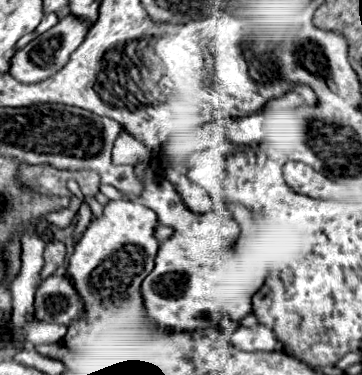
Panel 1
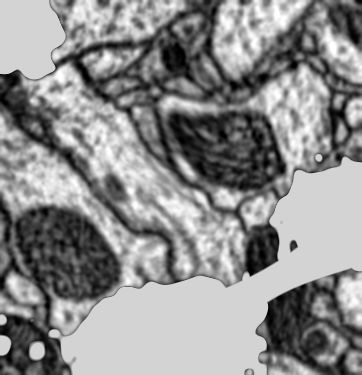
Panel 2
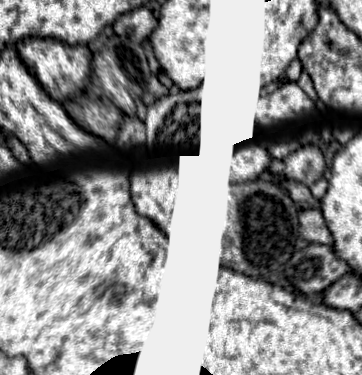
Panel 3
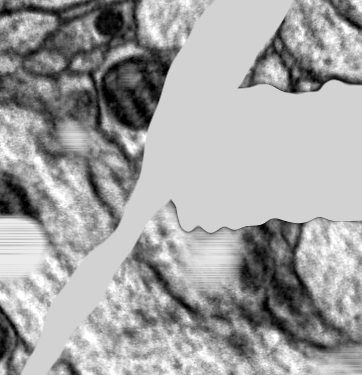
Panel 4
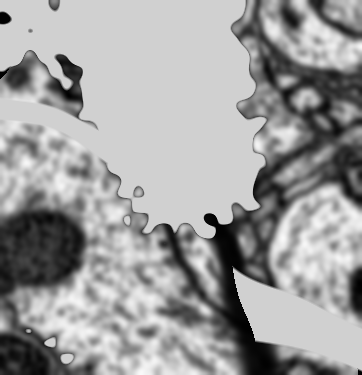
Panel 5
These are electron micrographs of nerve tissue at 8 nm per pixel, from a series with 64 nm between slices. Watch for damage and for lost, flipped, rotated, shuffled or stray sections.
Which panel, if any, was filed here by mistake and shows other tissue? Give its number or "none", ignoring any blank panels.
1

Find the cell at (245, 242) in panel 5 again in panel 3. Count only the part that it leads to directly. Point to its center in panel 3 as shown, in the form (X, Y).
(313, 228)

